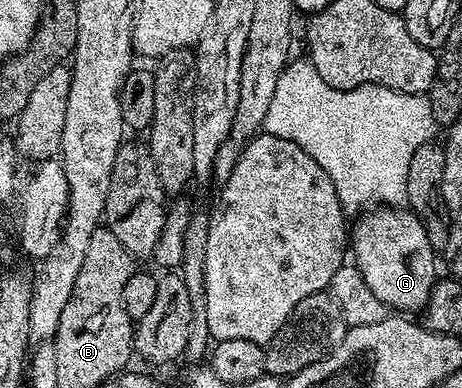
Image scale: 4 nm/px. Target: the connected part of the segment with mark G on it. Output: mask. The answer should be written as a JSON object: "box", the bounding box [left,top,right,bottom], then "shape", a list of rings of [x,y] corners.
{"box":[352,207,439,315],"shape":[[[371,207],[355,221],[358,222],[352,225],[352,261],[358,266],[360,275],[364,275],[368,287],[372,287],[376,299],[383,301],[387,310],[401,311],[406,315],[414,315],[417,309],[418,312],[425,310],[439,274],[434,262],[436,251],[432,243],[428,243],[428,231],[424,231],[422,217],[406,207]]]}

